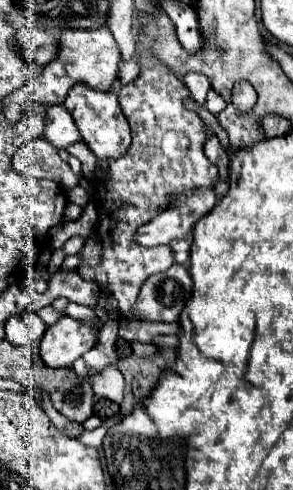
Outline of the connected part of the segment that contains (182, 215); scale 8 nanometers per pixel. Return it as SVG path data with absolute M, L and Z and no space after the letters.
M195 191L193 197L179 199L175 207L169 207L153 221L137 229L135 241L143 247L167 245L175 239L187 239L193 225L217 205L215 191Z

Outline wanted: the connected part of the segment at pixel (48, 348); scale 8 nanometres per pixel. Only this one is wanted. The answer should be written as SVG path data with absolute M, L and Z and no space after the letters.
M63 317L53 323L41 339L41 357L45 365L71 367L79 357L83 357L95 345L95 333L87 325Z

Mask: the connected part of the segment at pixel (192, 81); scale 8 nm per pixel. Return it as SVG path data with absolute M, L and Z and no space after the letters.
M187 73L187 75L183 75L183 81L185 81L185 85L189 85L193 101L203 105L205 103L205 95L211 89L209 79L205 75L201 75L201 73Z

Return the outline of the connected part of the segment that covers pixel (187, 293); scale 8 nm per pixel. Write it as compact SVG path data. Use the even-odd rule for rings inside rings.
M171 265L163 273L151 275L133 307L145 321L179 321L185 303L193 295L193 277L185 265Z

